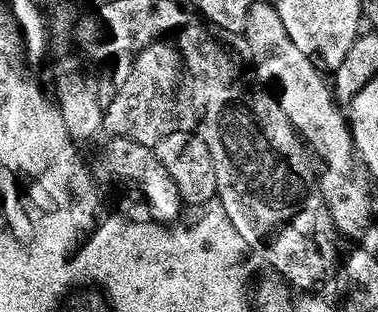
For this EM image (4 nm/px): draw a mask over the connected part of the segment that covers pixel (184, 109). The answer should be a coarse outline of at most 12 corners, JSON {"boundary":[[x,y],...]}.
{"boundary":[[245,35],[143,48],[109,133],[208,146],[228,222],[291,289],[334,292],[340,233]]}

